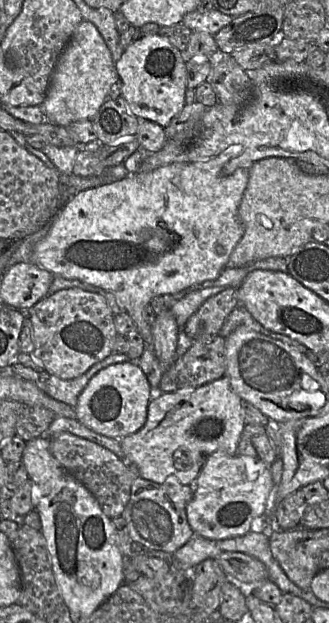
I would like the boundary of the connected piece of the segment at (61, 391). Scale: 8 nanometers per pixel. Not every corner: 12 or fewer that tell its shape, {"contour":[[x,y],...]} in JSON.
{"contour":[[113,352],[79,377],[48,376],[35,382],[53,399],[76,407],[89,380],[112,364],[130,361]]}

